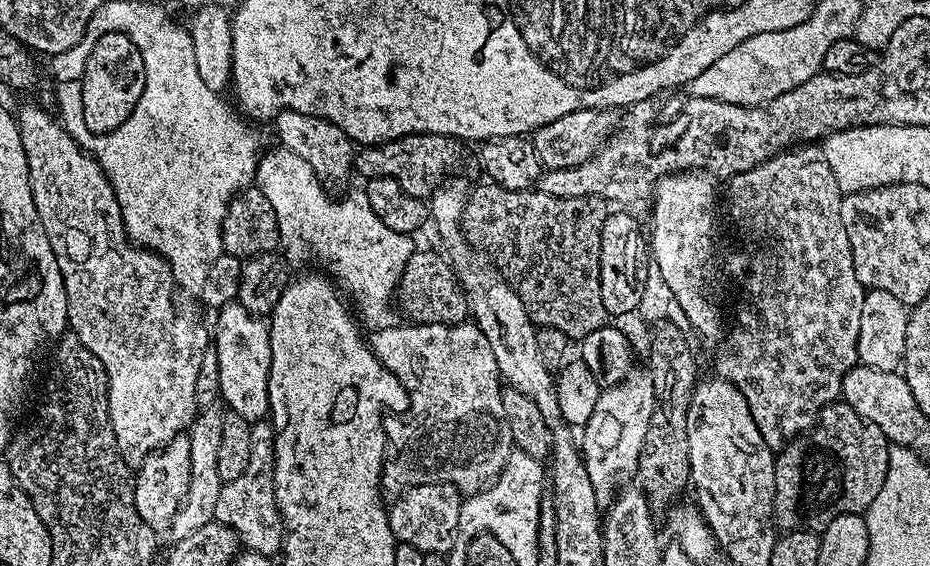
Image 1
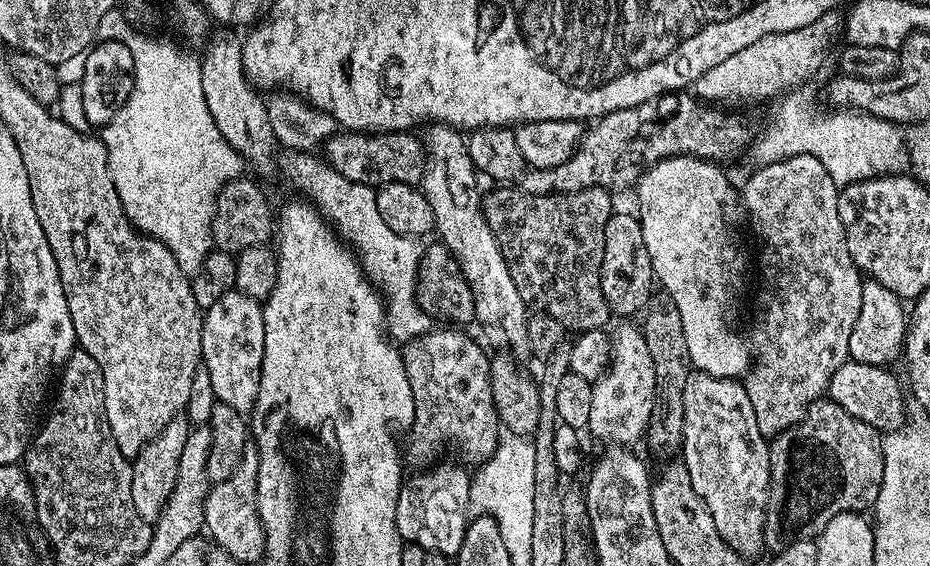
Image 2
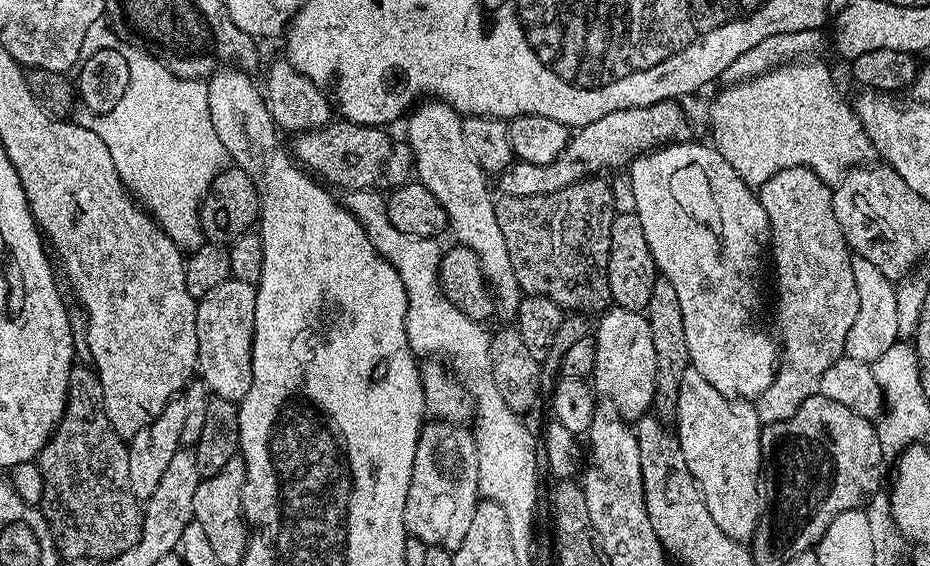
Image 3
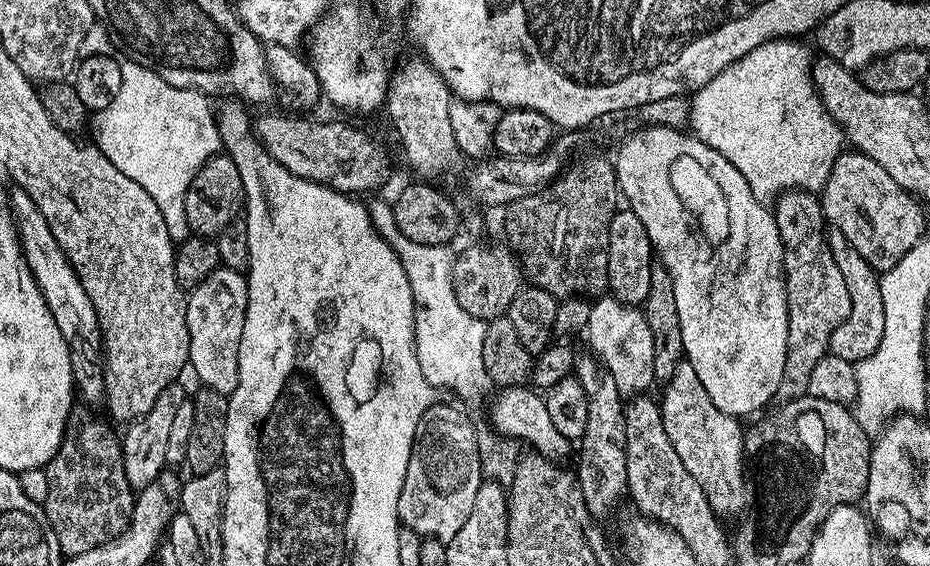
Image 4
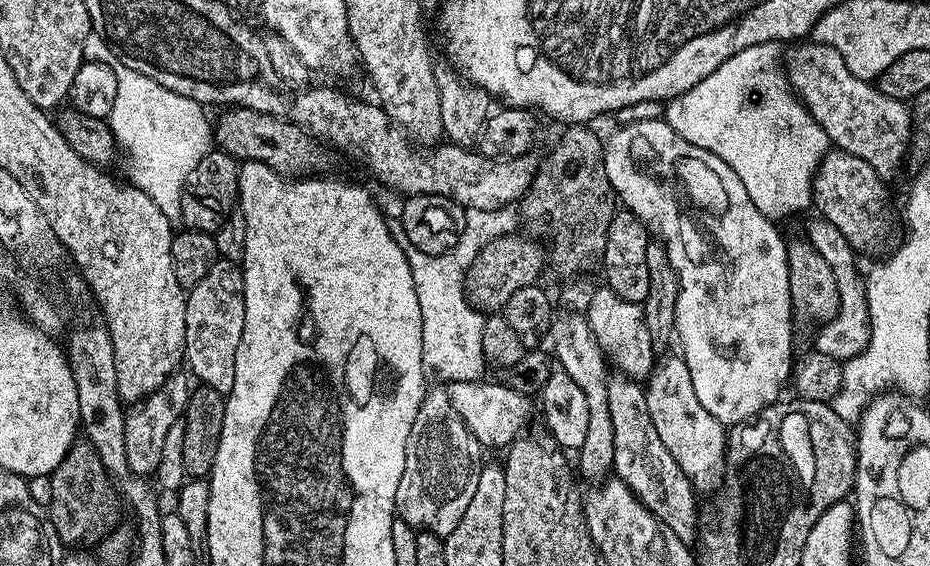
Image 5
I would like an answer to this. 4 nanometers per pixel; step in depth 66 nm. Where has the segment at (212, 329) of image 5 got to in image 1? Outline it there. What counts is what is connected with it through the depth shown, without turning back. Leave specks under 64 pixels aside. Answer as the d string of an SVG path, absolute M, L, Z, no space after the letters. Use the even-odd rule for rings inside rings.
M233 302L219 309L214 328L214 347L218 354L218 382L220 400L231 411L237 412L249 422L260 422L269 415L268 379L270 378L270 334L268 324L261 317L251 316L240 305Z

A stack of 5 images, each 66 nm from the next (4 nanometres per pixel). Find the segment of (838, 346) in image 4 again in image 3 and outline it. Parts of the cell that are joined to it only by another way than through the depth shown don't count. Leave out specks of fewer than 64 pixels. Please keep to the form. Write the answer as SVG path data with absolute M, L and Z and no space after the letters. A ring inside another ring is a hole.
M858 255L852 256L852 269L854 270L854 286L858 288L858 318L854 318L854 326L850 326L850 334L846 334L844 355L854 358L858 362L869 366L890 346L896 344L900 336L898 326L898 302L893 281L889 280L874 262L866 262L866 258Z

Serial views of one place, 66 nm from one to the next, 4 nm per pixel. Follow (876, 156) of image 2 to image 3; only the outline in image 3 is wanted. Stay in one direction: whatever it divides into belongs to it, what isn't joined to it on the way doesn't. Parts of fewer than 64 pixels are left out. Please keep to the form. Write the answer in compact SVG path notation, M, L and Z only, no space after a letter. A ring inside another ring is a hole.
M789 62L781 64L779 68L771 68L770 71L764 72L761 76L756 76L752 80L741 80L739 82L729 83L728 88L724 88L712 100L712 113L709 114L708 120L712 123L712 140L711 143L722 154L722 158L726 158L726 162L730 162L730 166L734 166L734 170L742 178L742 182L746 182L749 188L759 189L761 184L767 182L774 174L778 174L787 168L809 168L814 170L814 174L818 174L818 178L822 178L824 183L829 186L835 186L840 181L840 177L848 171L865 163L864 155L873 151L872 143L868 140L868 136L864 132L860 119L857 118L855 111L851 107L844 105L842 97L836 93L836 88L832 85L832 80L828 77L828 68L824 64L800 64L804 62Z

